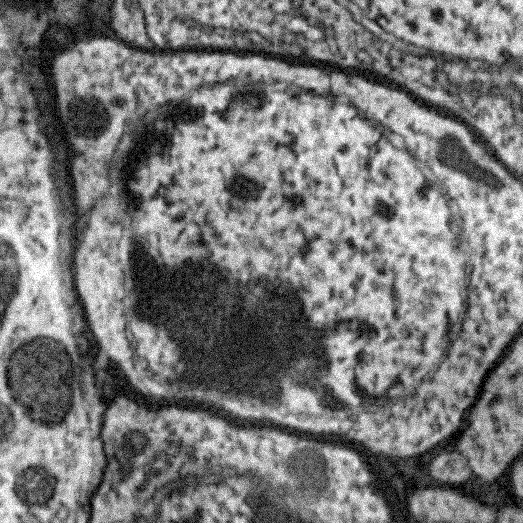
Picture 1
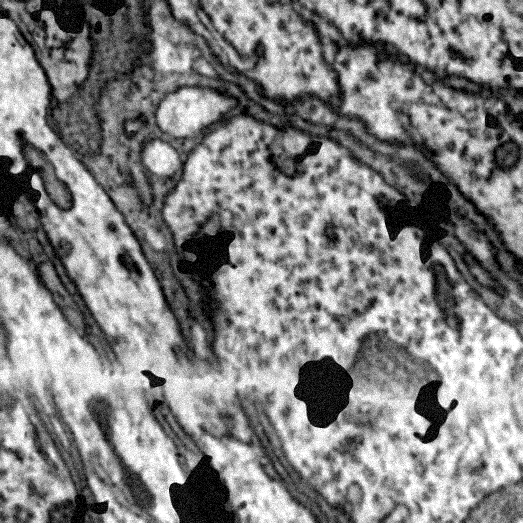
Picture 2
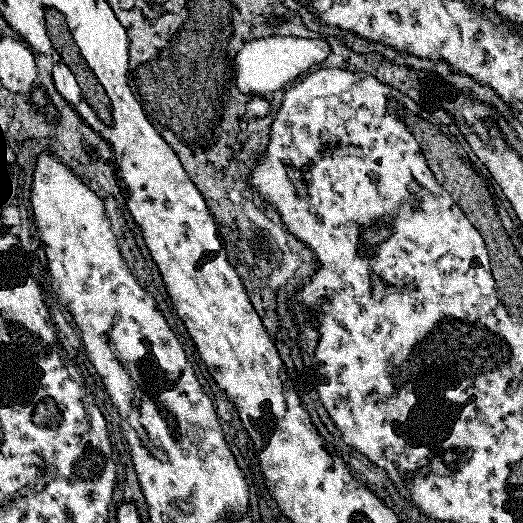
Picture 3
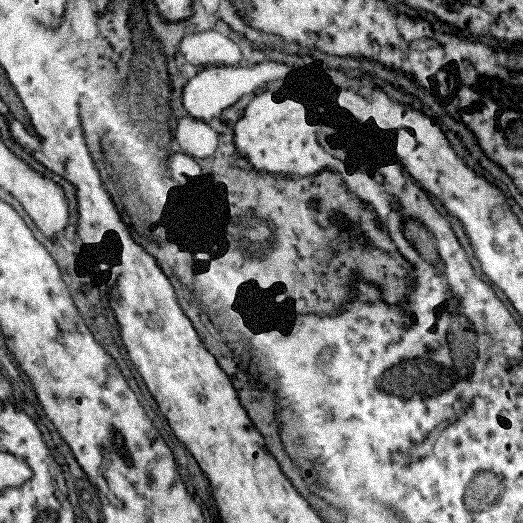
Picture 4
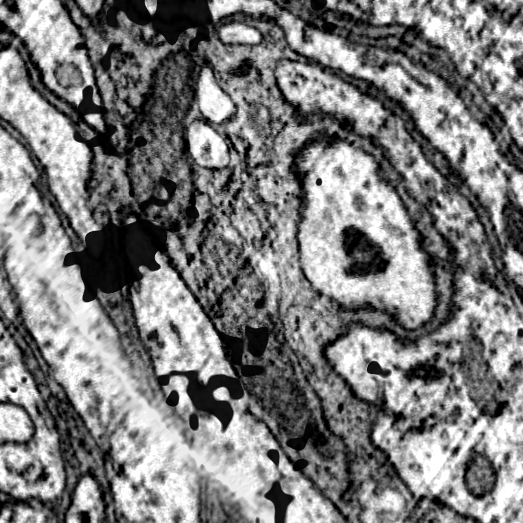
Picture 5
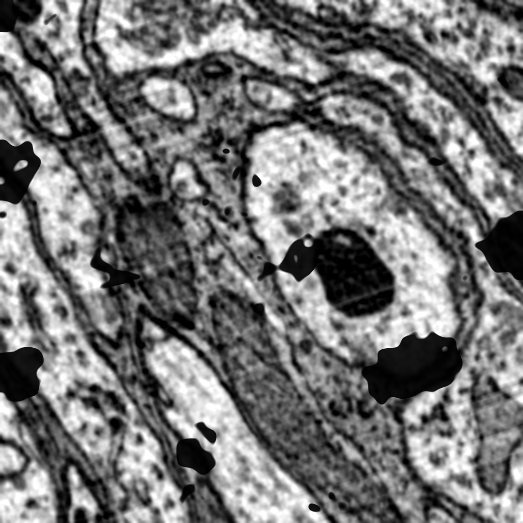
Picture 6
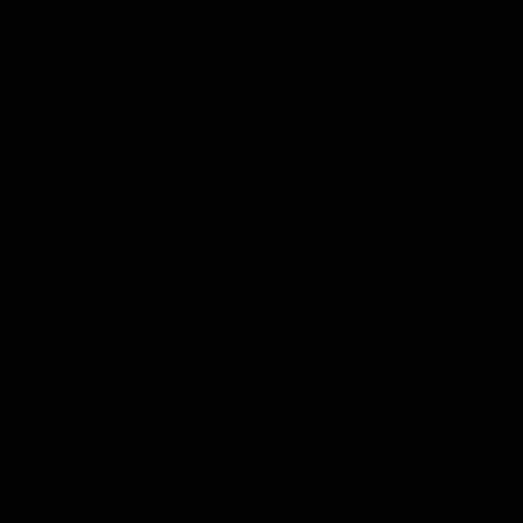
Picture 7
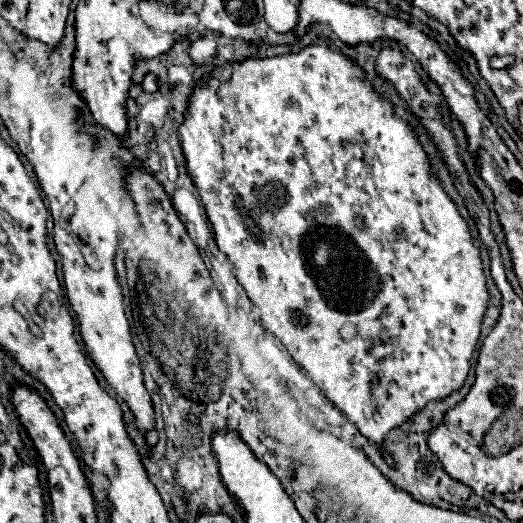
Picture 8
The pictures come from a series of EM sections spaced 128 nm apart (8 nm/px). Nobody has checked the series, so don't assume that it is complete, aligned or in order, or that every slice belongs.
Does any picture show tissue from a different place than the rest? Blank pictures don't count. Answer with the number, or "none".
1

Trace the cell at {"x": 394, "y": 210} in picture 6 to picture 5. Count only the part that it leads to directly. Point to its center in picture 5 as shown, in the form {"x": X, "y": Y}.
{"x": 357, "y": 245}

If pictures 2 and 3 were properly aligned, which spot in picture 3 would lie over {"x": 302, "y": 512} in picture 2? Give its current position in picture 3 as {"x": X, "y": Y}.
{"x": 335, "y": 474}

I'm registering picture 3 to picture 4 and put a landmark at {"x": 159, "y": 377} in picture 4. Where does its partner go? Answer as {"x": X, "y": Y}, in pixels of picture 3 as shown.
{"x": 202, "y": 325}

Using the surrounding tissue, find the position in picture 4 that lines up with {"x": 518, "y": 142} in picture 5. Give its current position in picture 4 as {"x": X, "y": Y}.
{"x": 496, "y": 144}

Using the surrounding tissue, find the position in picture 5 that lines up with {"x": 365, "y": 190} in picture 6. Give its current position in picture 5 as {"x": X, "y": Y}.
{"x": 379, "y": 170}

